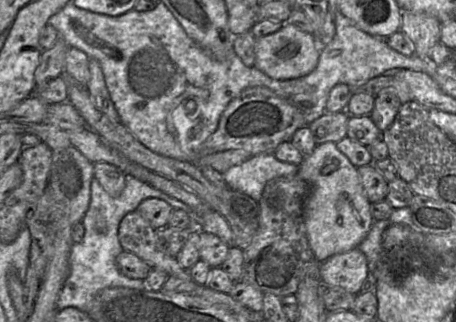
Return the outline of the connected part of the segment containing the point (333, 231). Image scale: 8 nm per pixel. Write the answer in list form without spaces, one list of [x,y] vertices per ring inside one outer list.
[[[325,142],[316,145],[313,152],[303,158],[297,175],[308,185],[303,220],[315,260],[322,263],[335,254],[357,248],[374,222],[357,167],[338,150],[336,143]]]

